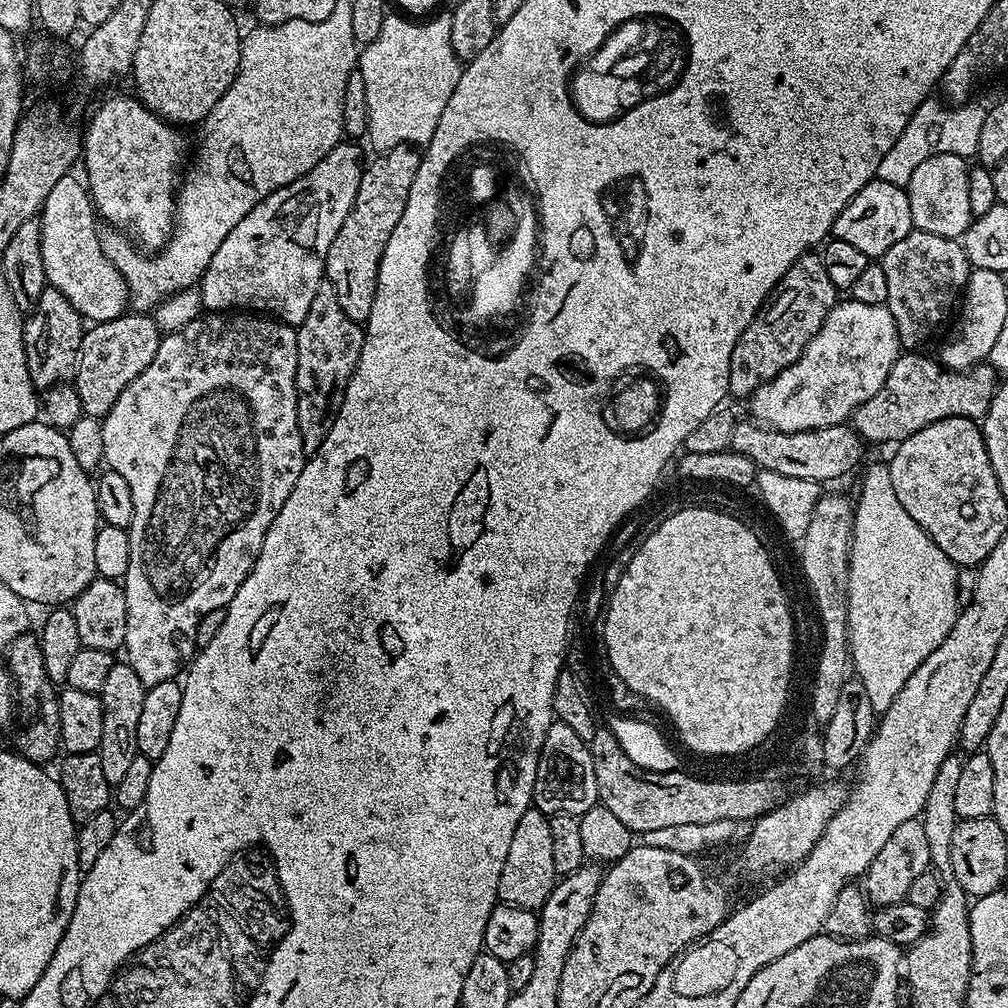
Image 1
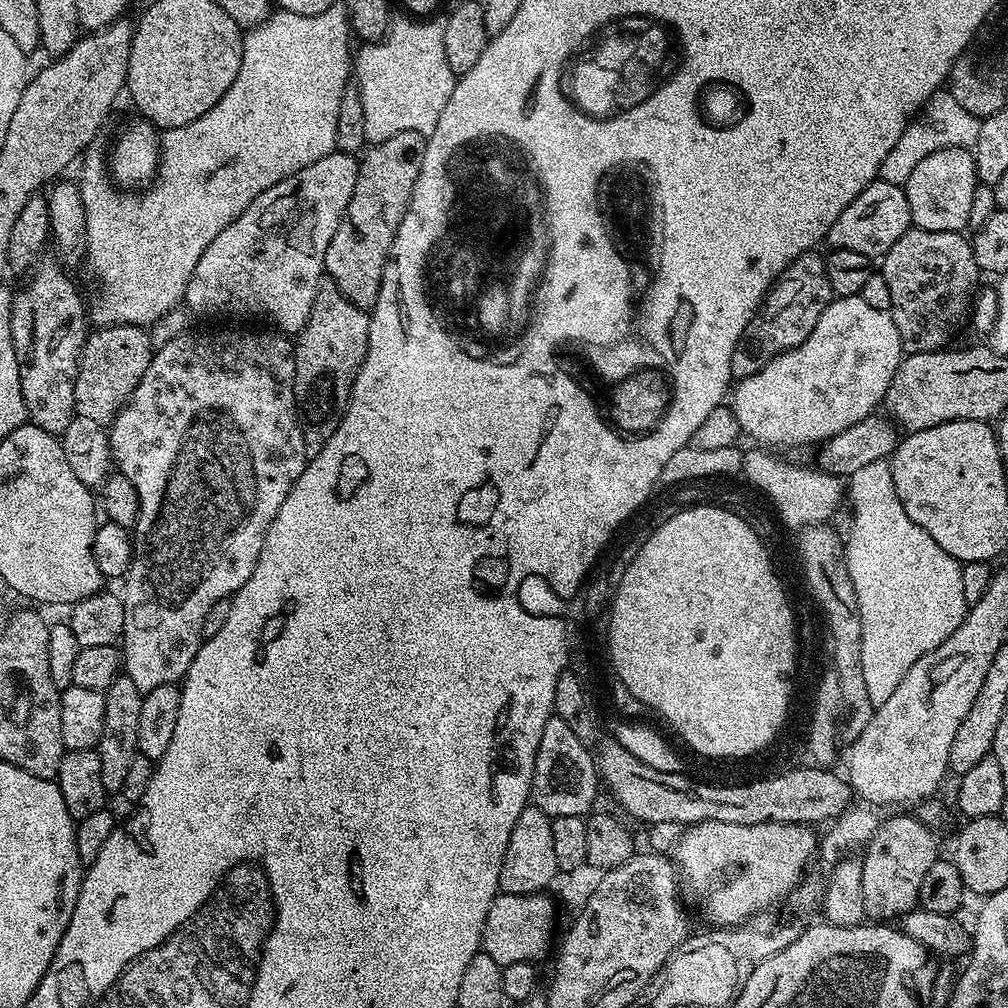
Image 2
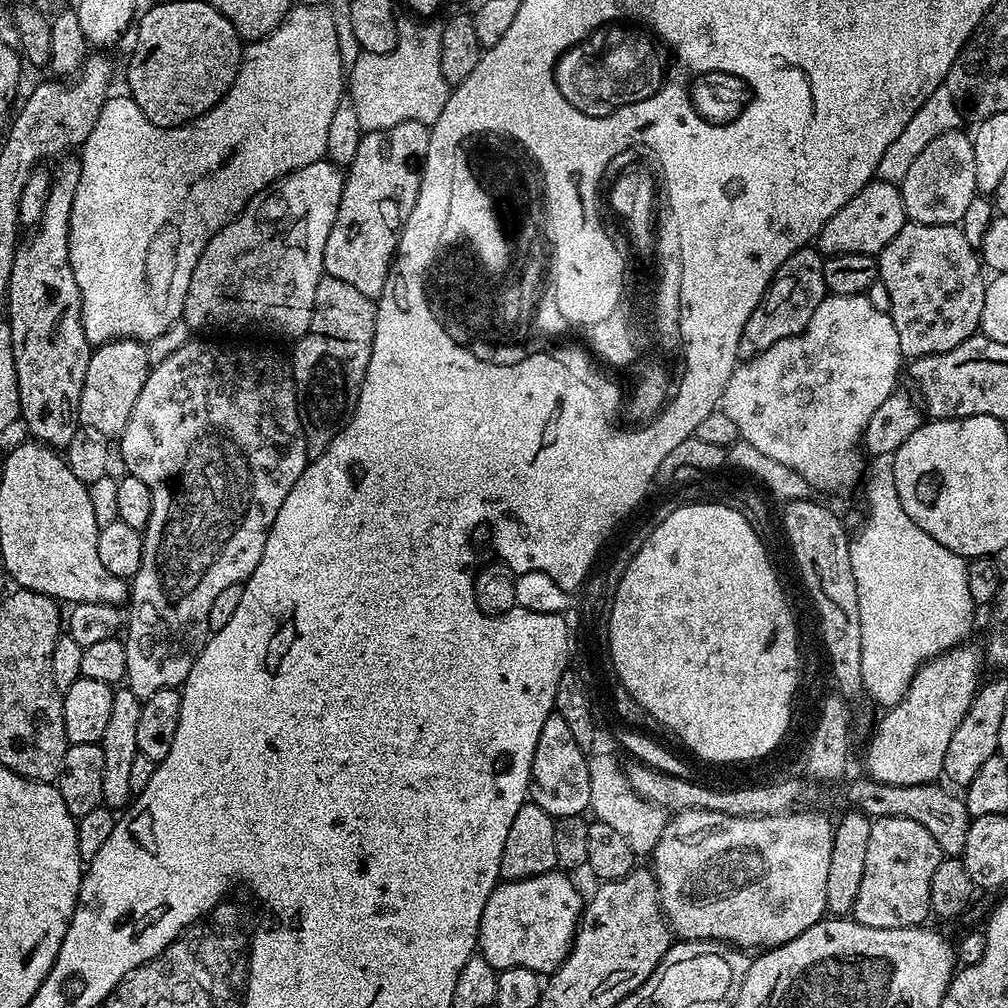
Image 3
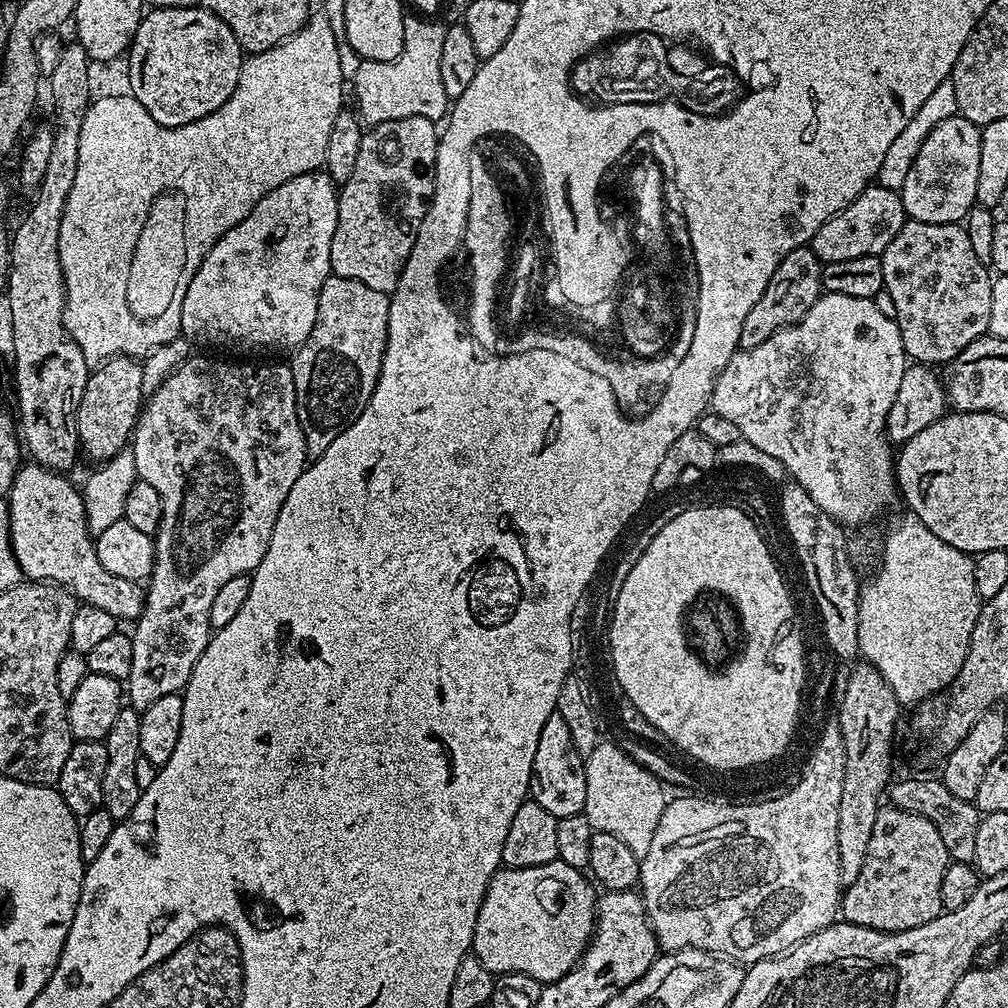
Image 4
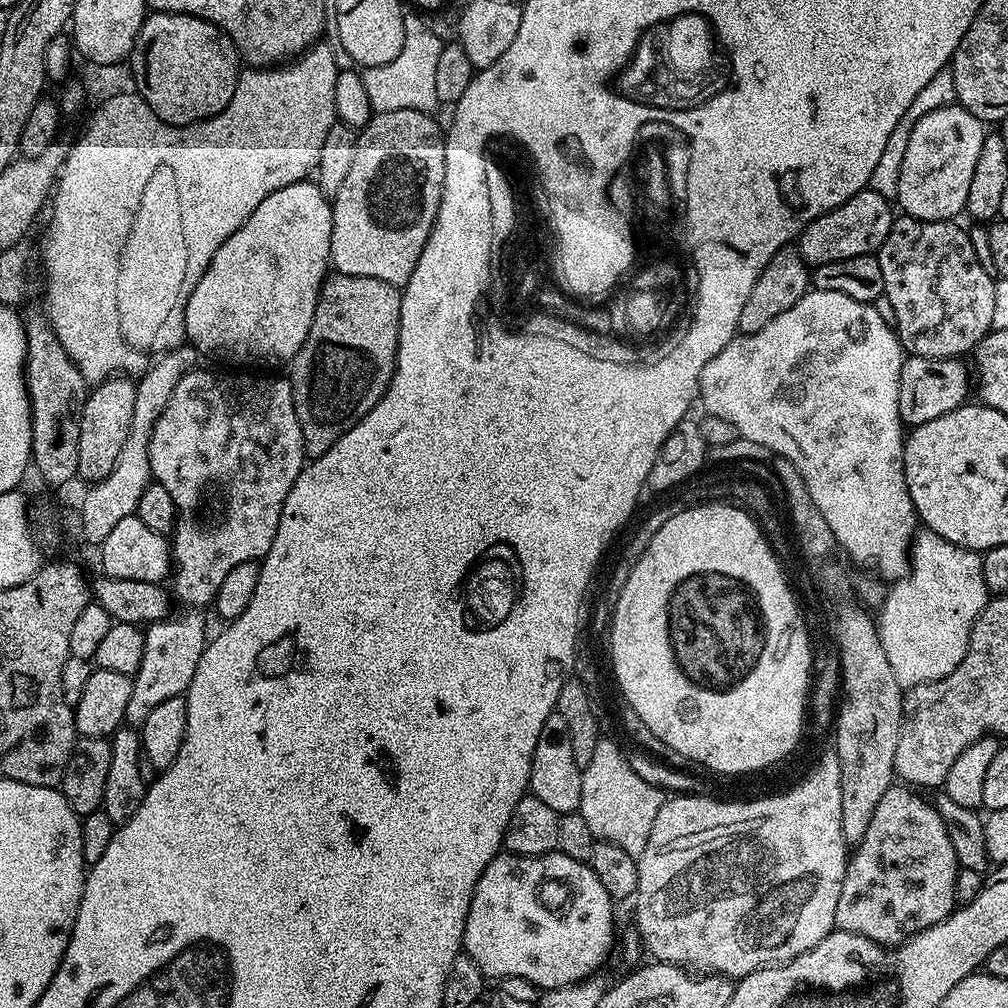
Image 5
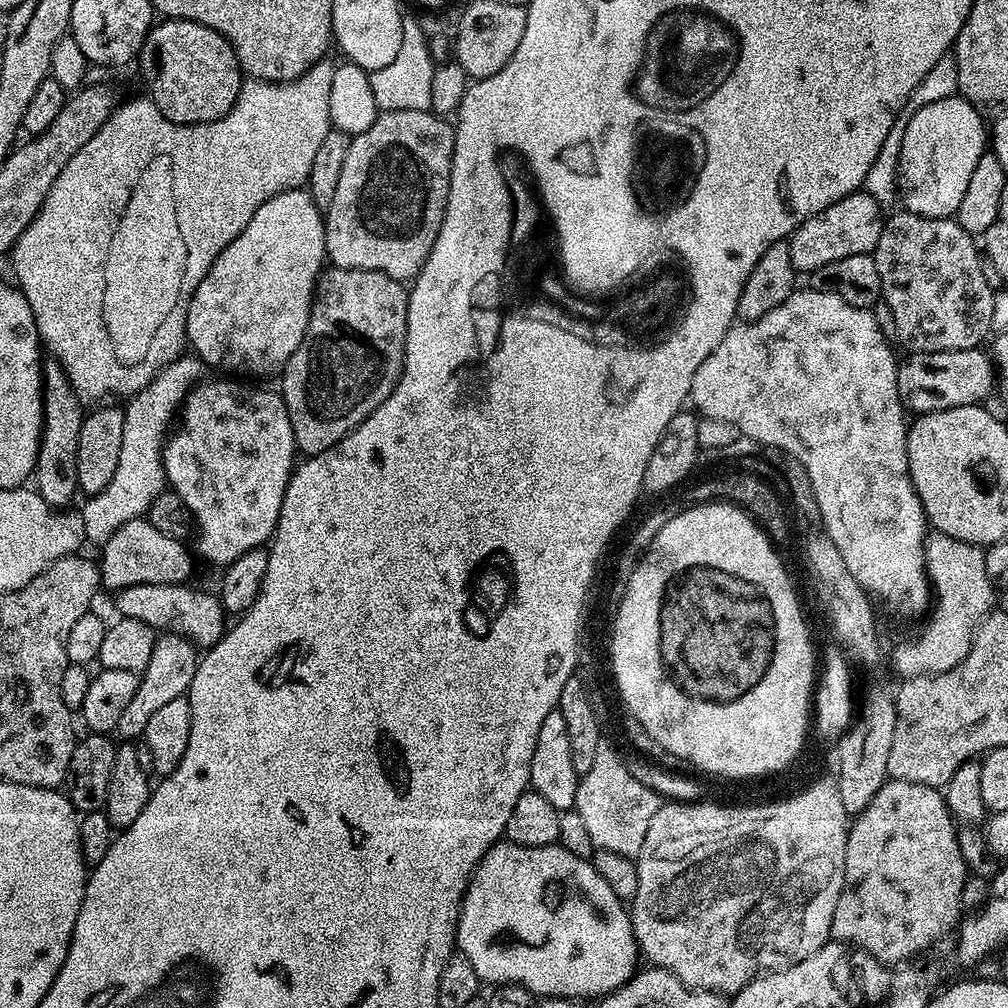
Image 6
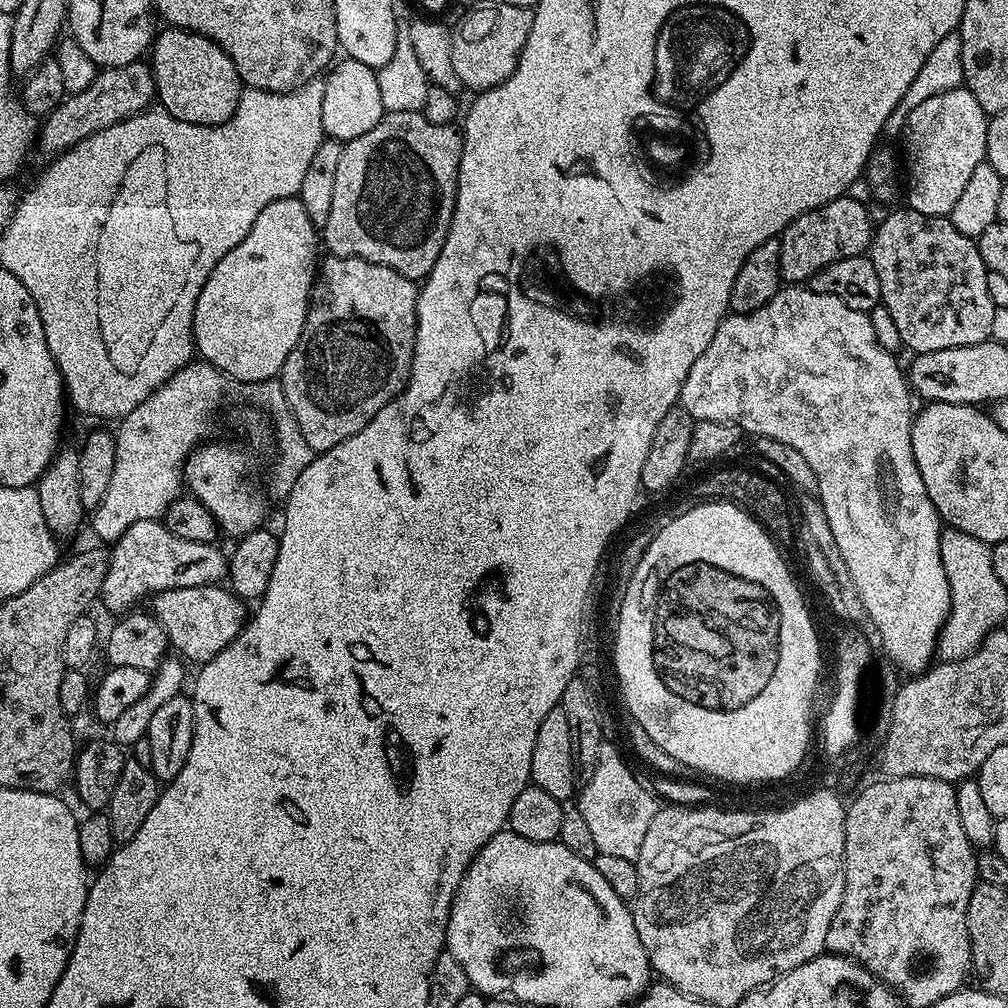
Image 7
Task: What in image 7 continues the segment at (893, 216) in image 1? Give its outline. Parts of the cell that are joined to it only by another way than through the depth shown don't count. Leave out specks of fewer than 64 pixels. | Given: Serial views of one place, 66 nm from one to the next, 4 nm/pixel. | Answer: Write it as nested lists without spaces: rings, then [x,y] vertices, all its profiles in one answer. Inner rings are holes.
[[[852,194],[839,196],[837,200],[826,202],[826,206],[818,206],[814,210],[804,212],[798,218],[794,218],[794,222],[790,222],[778,237],[780,241],[780,275],[793,285],[803,285],[814,274],[818,274],[818,270],[822,270],[842,258],[865,255],[871,249],[873,231],[873,213],[862,201],[855,200]]]

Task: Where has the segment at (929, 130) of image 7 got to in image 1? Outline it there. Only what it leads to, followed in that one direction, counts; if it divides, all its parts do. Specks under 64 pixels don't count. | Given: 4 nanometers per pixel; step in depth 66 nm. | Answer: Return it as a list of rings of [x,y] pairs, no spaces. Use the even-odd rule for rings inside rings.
[[[934,154],[934,158],[926,158],[914,169],[906,189],[913,229],[951,240],[963,237],[974,219],[970,210],[969,167],[969,161],[958,154]]]

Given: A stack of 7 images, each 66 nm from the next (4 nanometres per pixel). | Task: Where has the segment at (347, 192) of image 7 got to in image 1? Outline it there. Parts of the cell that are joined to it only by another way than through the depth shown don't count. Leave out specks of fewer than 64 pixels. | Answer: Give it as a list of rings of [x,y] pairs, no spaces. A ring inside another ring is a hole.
[[[403,144],[373,155],[373,160],[367,161],[362,182],[358,182],[354,206],[350,206],[350,214],[346,214],[342,230],[334,234],[334,242],[330,242],[324,263],[325,277],[334,286],[338,306],[342,306],[346,318],[367,321],[370,306],[374,306],[382,254],[386,250],[386,242],[390,242],[390,234],[394,234],[394,226],[398,226],[398,218],[402,218],[402,210],[406,210],[410,186],[414,186],[414,174],[418,174],[421,155],[417,145]]]

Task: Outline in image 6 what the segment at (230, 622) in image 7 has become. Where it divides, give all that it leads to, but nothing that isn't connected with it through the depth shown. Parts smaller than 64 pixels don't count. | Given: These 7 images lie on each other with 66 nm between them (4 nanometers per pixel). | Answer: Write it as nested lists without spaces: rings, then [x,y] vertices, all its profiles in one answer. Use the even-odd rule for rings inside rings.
[[[139,584],[119,589],[115,593],[117,613],[126,618],[138,618],[146,626],[155,628],[164,634],[184,636],[196,645],[197,649],[212,648],[224,636],[226,631],[226,613],[219,595],[199,592],[183,584]]]

